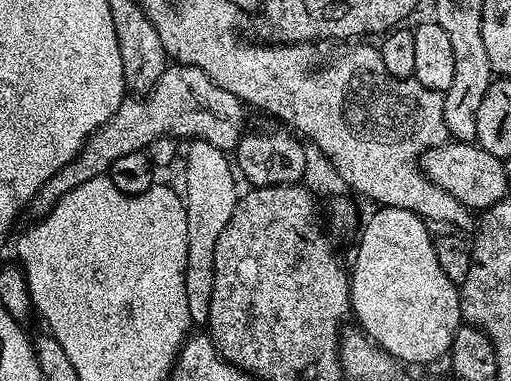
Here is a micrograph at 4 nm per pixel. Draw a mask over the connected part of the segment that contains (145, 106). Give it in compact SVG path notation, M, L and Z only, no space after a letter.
M185 63L169 65L162 73L160 80L152 87L147 97L124 98L122 105L118 105L118 109L110 117L110 121L103 123L84 142L84 148L74 157L74 161L67 163L61 171L54 173L54 177L50 177L50 181L46 181L46 185L42 185L39 193L32 198L30 211L33 211L36 217L47 215L49 209L66 192L70 189L78 189L78 185L82 185L82 181L90 181L94 177L105 174L108 167L114 165L114 161L118 161L118 157L122 157L122 153L147 152L149 145L163 135L173 136L180 141L187 140L189 137L202 139L210 145L222 149L225 153L235 152L236 146L240 144L240 138L246 134L244 111L246 112L244 102L236 97L234 93L222 89L222 85L210 81L210 77L206 77L206 73L202 73L202 69L198 69L194 65L186 65Z

